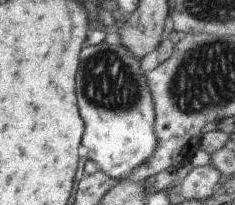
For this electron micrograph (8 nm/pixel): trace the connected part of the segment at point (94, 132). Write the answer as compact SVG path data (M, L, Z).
M101 42L87 47L81 55L81 73L79 89L77 89L78 105L81 117L85 122L85 133L83 144L88 148L88 157L97 164L98 168L104 170L112 181L130 177L135 169L147 163L157 151L160 137L156 130L156 105L153 105L153 94L149 89L149 83L145 79L146 73L141 69L139 59L121 44L107 44Z

